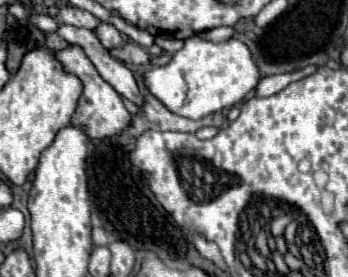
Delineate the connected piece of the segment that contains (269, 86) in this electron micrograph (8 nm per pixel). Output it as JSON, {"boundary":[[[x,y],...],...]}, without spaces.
{"boundary":[[[305,67],[305,69],[299,69],[295,73],[289,73],[289,75],[273,75],[273,77],[265,77],[259,85],[257,85],[257,95],[259,97],[269,97],[269,95],[275,95],[279,93],[281,89],[285,89],[289,83],[313,73],[317,67]]]}

